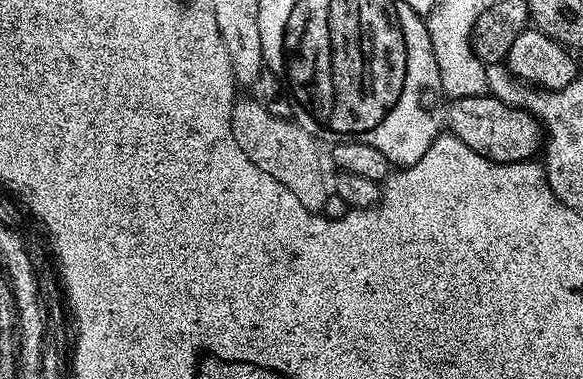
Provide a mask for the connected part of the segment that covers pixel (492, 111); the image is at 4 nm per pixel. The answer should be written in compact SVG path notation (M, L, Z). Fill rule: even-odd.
M483 94L473 98L462 98L453 105L456 110L456 116L448 116L448 126L456 126L453 135L461 138L462 141L472 150L476 150L476 154L480 154L489 160L495 160L501 164L517 164L526 162L531 159L530 156L534 151L539 151L540 145L544 140L544 128L537 116L530 115L523 108L513 108L511 104L505 104L503 100Z

